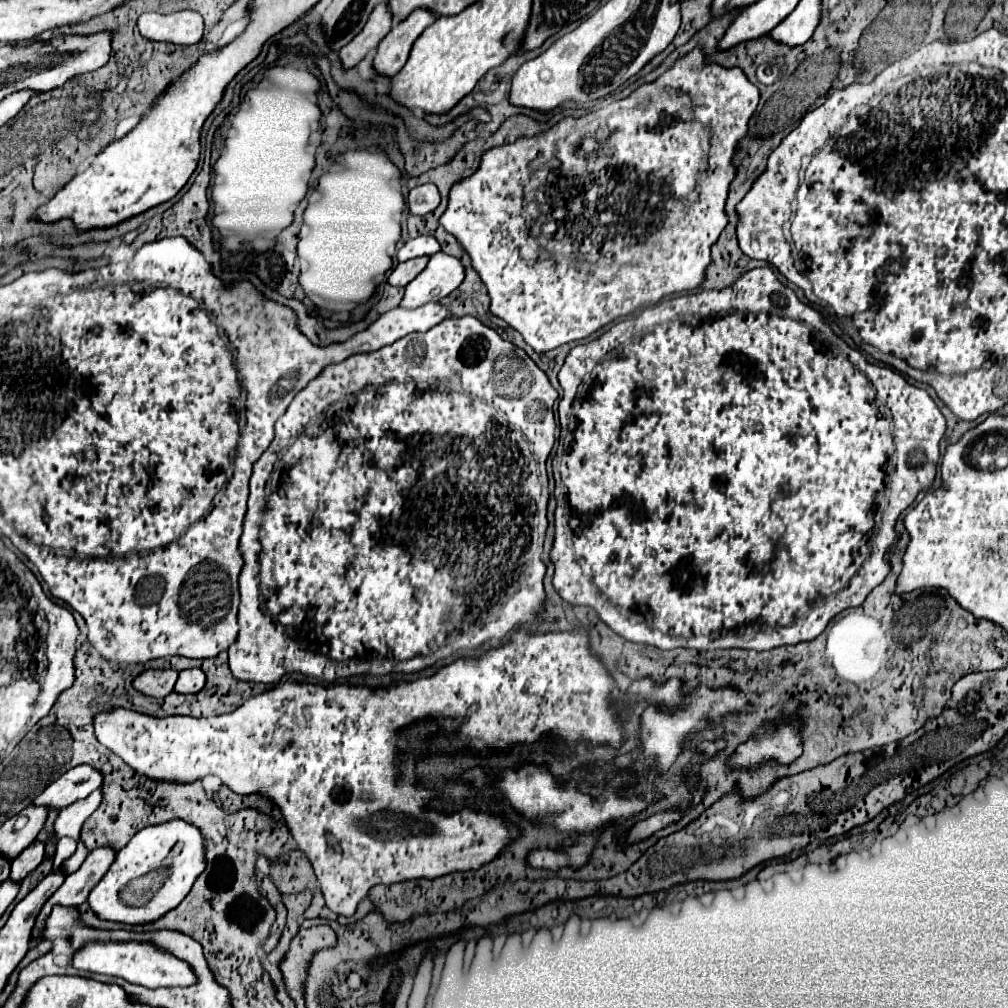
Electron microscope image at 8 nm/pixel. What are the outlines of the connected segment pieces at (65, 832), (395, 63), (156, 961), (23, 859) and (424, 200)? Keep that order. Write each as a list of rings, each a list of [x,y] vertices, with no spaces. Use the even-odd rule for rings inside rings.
[[[102,788],[94,790],[88,798],[82,798],[80,802],[72,802],[72,806],[64,808],[56,822],[54,822],[54,830],[56,830],[56,836],[62,838],[62,836],[72,836],[74,840],[80,838],[80,830],[82,830],[82,824],[84,820],[100,806],[104,794],[102,794]]]
[[[416,8],[408,18],[398,20],[392,30],[378,44],[374,68],[380,74],[394,76],[408,60],[414,40],[436,20],[436,14],[428,8]]]
[[[88,942],[88,946],[76,950],[76,958],[72,958],[72,966],[76,966],[78,970],[120,976],[128,982],[142,984],[148,988],[196,984],[196,972],[192,970],[192,966],[188,966],[188,962],[180,962],[180,958],[172,958],[168,950],[160,950],[160,946],[152,946],[152,942]]]
[[[40,836],[36,842],[32,842],[32,846],[28,846],[28,850],[24,850],[24,854],[20,854],[20,858],[12,860],[10,878],[20,882],[28,872],[32,872],[44,860],[44,848],[46,848],[46,842]]]
[[[434,184],[416,186],[408,194],[408,210],[410,210],[410,214],[424,216],[424,214],[436,210],[438,204],[440,204],[440,192],[438,192],[438,188]]]

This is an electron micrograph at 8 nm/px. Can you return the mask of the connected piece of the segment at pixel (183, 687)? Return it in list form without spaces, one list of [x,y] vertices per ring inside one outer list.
[[[186,668],[178,674],[174,690],[180,694],[194,694],[194,692],[202,690],[204,682],[206,682],[206,676],[200,668]]]

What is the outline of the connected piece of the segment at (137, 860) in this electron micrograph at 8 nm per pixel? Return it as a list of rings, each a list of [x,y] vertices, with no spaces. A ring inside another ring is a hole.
[[[174,818],[172,822],[156,824],[156,826],[146,826],[140,832],[132,836],[132,840],[116,854],[114,864],[110,870],[104,874],[104,878],[96,884],[96,888],[90,892],[88,902],[90,908],[104,920],[114,920],[114,922],[126,922],[126,924],[144,924],[160,918],[168,910],[176,908],[196,878],[204,872],[206,868],[206,858],[204,858],[204,834],[200,832],[198,826],[184,822],[180,818]],[[160,866],[170,868],[170,878],[164,882],[164,886],[158,890],[158,894],[152,898],[152,902],[136,908],[136,906],[126,906],[120,900],[120,890],[134,878],[144,876],[150,870],[156,870]]]

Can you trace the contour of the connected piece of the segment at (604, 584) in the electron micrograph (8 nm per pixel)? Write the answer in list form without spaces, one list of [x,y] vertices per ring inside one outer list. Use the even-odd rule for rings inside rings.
[[[772,268],[748,270],[724,290],[664,298],[658,306],[650,306],[634,318],[616,322],[602,338],[572,348],[558,372],[558,380],[564,392],[558,411],[568,410],[568,422],[560,422],[560,446],[564,454],[558,470],[564,486],[556,488],[554,588],[570,606],[592,606],[622,638],[660,650],[772,650],[814,640],[838,612],[860,606],[892,570],[886,552],[900,540],[896,520],[922,490],[934,484],[940,440],[946,432],[946,420],[926,390],[908,384],[892,368],[868,364],[860,352],[852,350],[830,330],[814,306],[798,302],[798,296],[776,278]],[[746,626],[764,632],[740,632]]]

